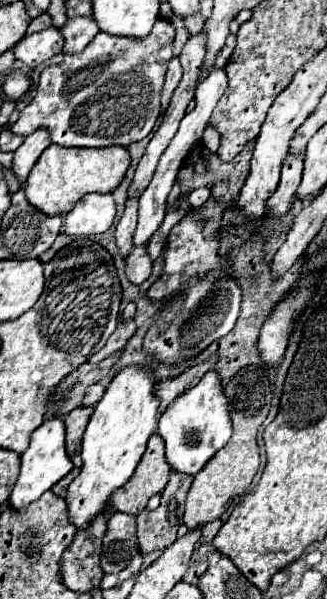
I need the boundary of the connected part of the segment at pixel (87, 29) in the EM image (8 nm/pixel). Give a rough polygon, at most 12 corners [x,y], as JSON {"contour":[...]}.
{"contour":[[93,17],[69,19],[61,33],[65,55],[81,53],[99,33]]}

